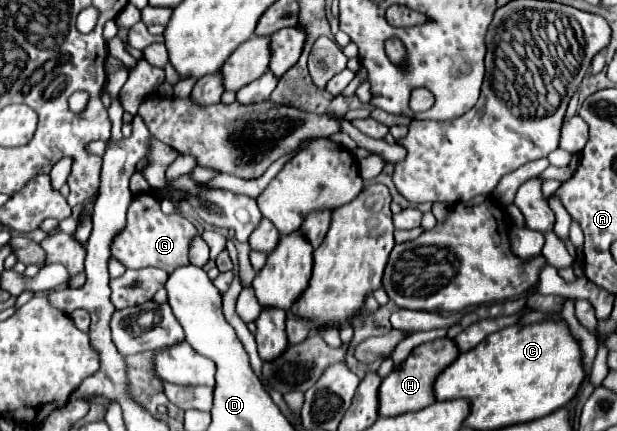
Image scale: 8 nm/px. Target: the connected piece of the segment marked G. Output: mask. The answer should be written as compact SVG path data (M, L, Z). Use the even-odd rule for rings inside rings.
M134 194L128 206L124 230L112 240L112 256L120 258L126 268L162 268L168 274L188 264L188 242L196 234L196 226L180 214L166 216L160 210L160 200L154 194Z

